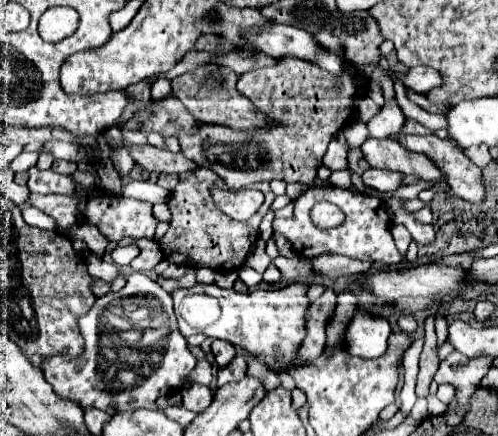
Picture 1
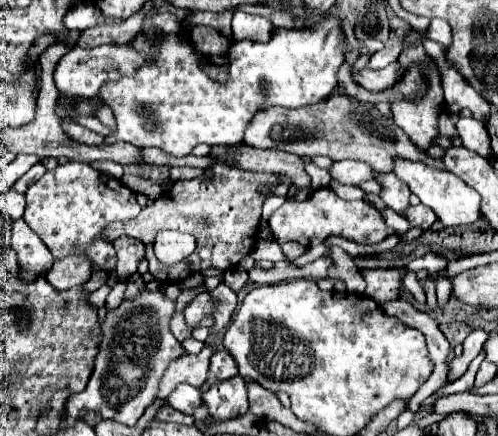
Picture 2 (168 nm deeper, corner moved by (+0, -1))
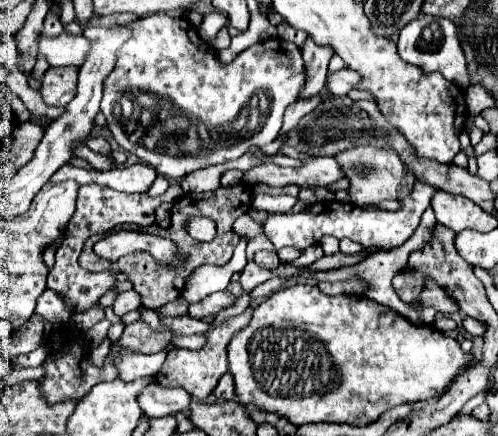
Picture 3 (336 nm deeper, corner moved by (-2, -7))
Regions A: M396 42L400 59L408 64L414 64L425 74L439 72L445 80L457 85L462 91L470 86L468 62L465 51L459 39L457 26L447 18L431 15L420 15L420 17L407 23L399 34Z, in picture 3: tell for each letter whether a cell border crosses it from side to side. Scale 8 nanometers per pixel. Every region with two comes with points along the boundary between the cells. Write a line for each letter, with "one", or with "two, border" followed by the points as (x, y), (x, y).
A: one

